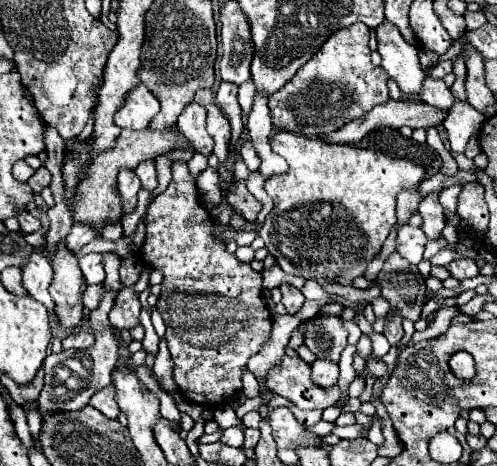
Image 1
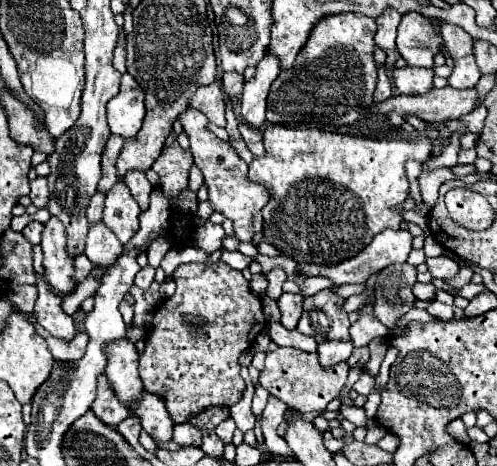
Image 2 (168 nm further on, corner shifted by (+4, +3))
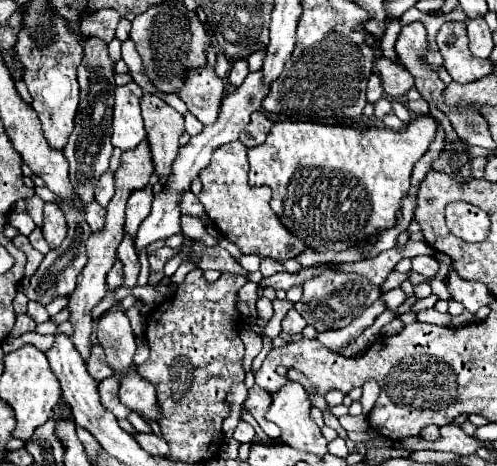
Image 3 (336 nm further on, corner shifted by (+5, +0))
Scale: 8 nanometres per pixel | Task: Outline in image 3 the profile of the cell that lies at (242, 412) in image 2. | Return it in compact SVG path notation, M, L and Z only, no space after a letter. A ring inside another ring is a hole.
M241 421L241 423L237 425L233 437L235 437L239 443L253 443L253 439L255 439L255 429L253 429L249 423Z

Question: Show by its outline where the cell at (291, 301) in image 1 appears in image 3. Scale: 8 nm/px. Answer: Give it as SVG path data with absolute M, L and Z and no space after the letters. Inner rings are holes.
M291 309L291 311L285 315L285 319L283 319L281 325L283 325L283 331L285 331L285 333L297 335L297 333L303 331L303 327L305 327L307 323L305 323L305 319L303 319L295 309Z

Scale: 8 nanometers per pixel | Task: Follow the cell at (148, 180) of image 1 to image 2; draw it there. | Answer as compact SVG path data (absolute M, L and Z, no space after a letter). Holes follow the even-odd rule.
M130 170L126 176L124 176L124 182L126 186L130 188L134 200L138 202L140 210L146 210L148 208L148 198L150 198L150 192L152 192L152 184L148 182L146 174L140 172L140 170Z

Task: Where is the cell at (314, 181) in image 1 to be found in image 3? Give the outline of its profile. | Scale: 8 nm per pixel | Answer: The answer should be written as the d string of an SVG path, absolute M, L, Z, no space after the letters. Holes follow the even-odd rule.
M431 115L415 117L401 131L387 127L333 127L319 125L311 121L279 121L267 133L267 139L247 151L249 159L249 183L267 185L273 189L271 207L291 229L299 235L309 249L315 251L343 251L351 249L355 243L365 241L365 237L385 231L395 225L401 199L409 191L409 177L415 163L427 153L429 143L435 139L437 121Z

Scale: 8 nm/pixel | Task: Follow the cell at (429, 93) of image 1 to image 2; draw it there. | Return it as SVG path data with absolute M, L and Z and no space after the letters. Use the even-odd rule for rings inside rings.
M394 68L394 84L398 94L428 94L432 90L432 68Z

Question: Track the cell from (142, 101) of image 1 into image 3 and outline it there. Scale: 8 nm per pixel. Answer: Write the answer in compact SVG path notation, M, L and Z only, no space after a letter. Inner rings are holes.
M131 81L123 87L115 89L115 107L113 107L113 147L121 151L135 149L145 137L143 117L141 117L141 87Z

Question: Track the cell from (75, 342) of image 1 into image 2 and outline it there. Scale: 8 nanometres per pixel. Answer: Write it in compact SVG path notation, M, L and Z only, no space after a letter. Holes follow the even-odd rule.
M76 332L76 336L72 340L60 340L60 338L48 336L46 342L48 342L48 350L54 356L54 360L72 360L72 358L78 360L84 356L88 334Z

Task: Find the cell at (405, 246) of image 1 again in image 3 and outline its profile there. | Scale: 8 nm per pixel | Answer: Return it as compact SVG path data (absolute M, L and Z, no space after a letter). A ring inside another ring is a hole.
M311 267L311 269L301 269L299 273L277 273L277 275L271 275L271 277L263 277L261 283L259 283L259 287L265 289L265 287L271 285L275 291L277 291L277 289L287 291L287 289L293 287L293 285L303 285L305 281L309 281L309 279L311 279L315 273L319 273L319 271L323 271L323 269Z

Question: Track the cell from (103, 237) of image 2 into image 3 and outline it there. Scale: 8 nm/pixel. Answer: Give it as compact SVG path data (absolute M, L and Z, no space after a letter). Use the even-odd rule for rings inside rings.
M95 199L85 207L85 221L89 223L91 231L99 231L105 221L105 207L101 207Z

